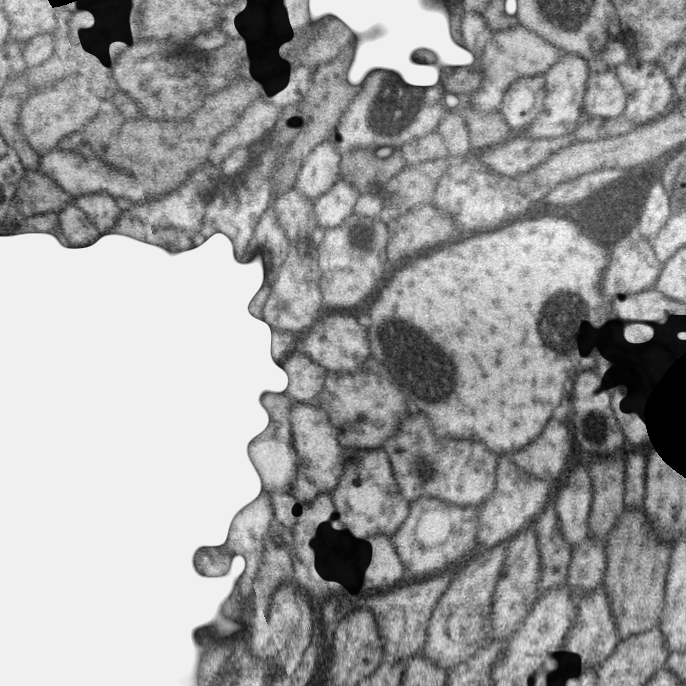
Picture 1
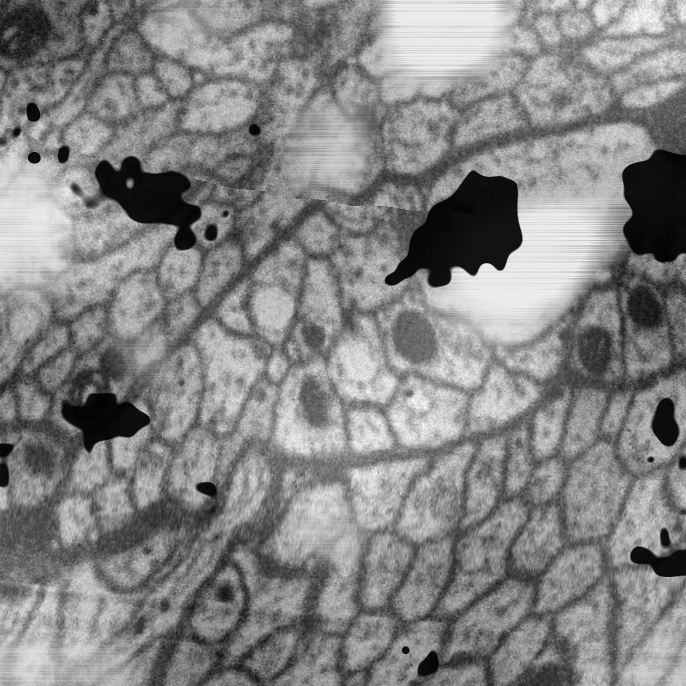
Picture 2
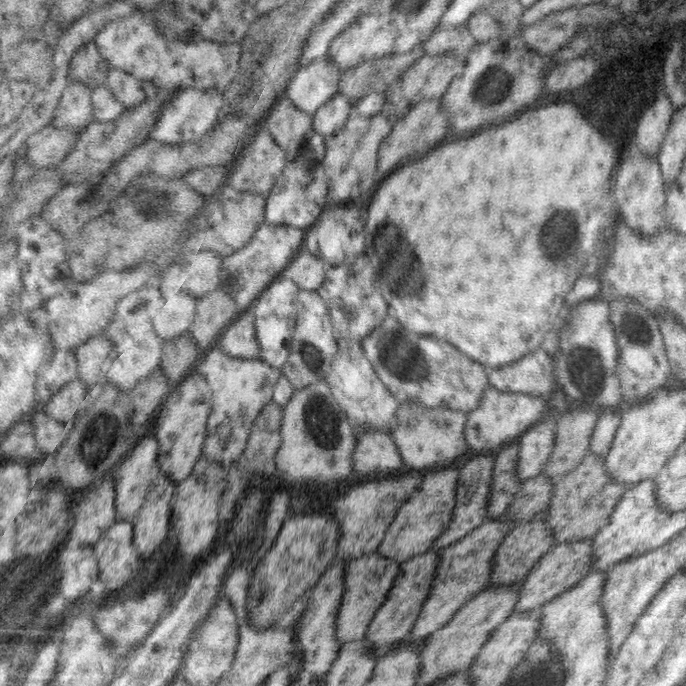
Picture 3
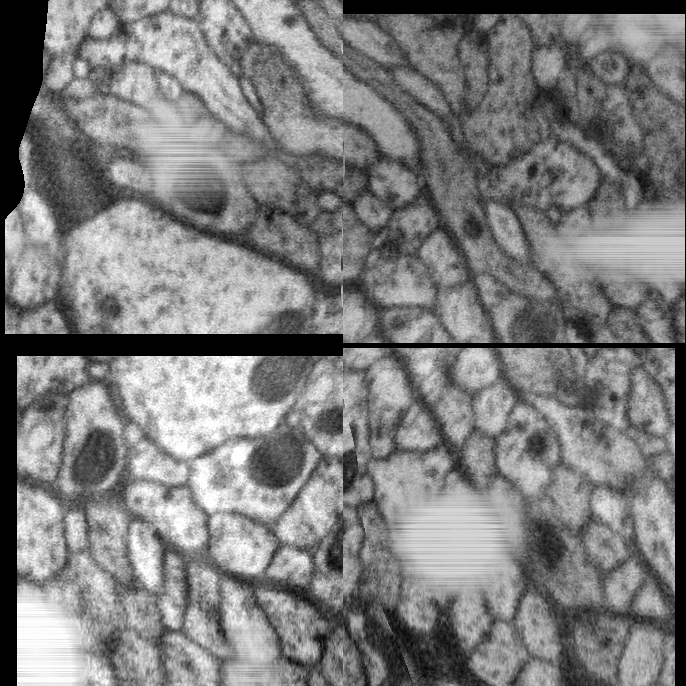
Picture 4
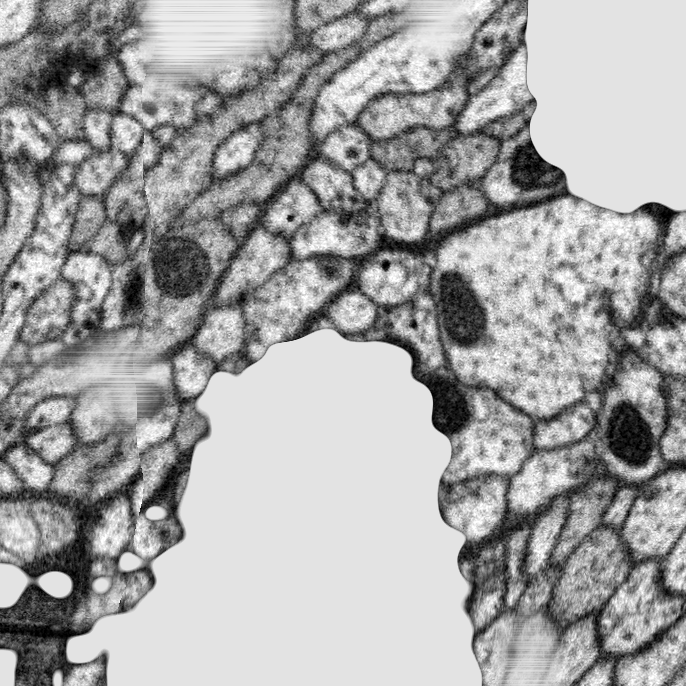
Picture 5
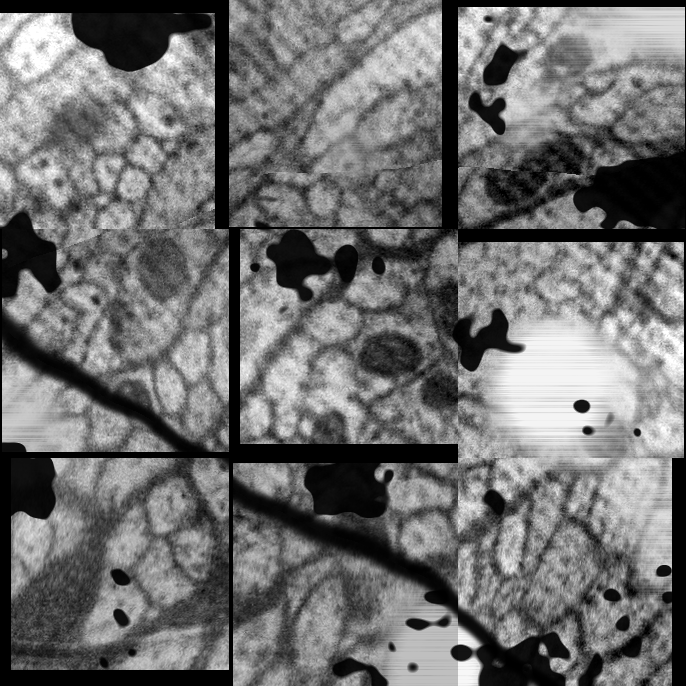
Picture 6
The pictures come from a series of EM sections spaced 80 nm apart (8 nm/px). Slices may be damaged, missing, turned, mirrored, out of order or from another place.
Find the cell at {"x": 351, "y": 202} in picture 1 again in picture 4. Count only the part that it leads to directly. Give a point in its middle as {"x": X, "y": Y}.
{"x": 372, "y": 211}

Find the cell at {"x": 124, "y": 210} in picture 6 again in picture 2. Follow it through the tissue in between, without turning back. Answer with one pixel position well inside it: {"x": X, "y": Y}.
{"x": 82, "y": 139}

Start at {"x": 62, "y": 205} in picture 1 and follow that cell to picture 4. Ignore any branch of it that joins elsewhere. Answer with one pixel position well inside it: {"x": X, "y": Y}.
{"x": 607, "y": 210}

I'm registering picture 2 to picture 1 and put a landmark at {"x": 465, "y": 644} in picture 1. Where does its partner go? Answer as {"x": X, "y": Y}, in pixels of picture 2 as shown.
{"x": 443, "y": 521}

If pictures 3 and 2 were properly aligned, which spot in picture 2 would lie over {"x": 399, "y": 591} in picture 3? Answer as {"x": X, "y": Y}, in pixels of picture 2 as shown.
{"x": 410, "y": 576}

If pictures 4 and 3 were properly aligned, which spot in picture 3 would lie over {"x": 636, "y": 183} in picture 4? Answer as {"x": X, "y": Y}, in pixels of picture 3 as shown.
{"x": 59, "y": 32}

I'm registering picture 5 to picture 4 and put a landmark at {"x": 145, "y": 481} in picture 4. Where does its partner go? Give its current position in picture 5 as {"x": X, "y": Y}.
{"x": 575, "y": 445}

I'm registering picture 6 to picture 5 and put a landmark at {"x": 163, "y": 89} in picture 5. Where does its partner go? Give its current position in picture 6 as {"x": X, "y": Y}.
{"x": 176, "y": 108}

